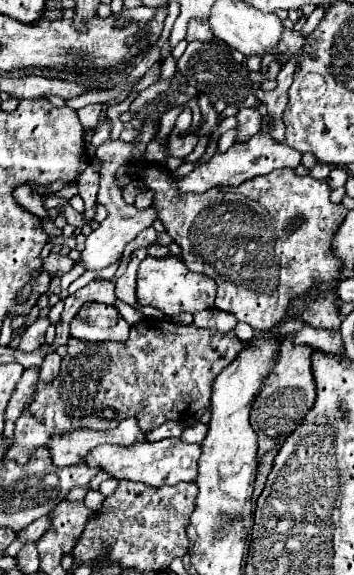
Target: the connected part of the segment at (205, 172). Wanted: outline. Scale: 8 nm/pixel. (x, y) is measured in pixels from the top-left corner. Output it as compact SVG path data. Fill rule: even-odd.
M267 129L267 131L259 131L257 135L253 135L247 143L237 143L237 145L229 147L225 153L215 153L207 163L201 163L189 175L181 177L177 183L177 191L179 191L179 195L185 195L185 193L205 193L213 187L227 187L227 185L237 187L253 177L267 175L275 169L285 169L285 167L295 169L299 165L299 161L301 161L301 153L297 153L289 145L281 145L281 143L273 141L273 137L269 135L269 129Z

